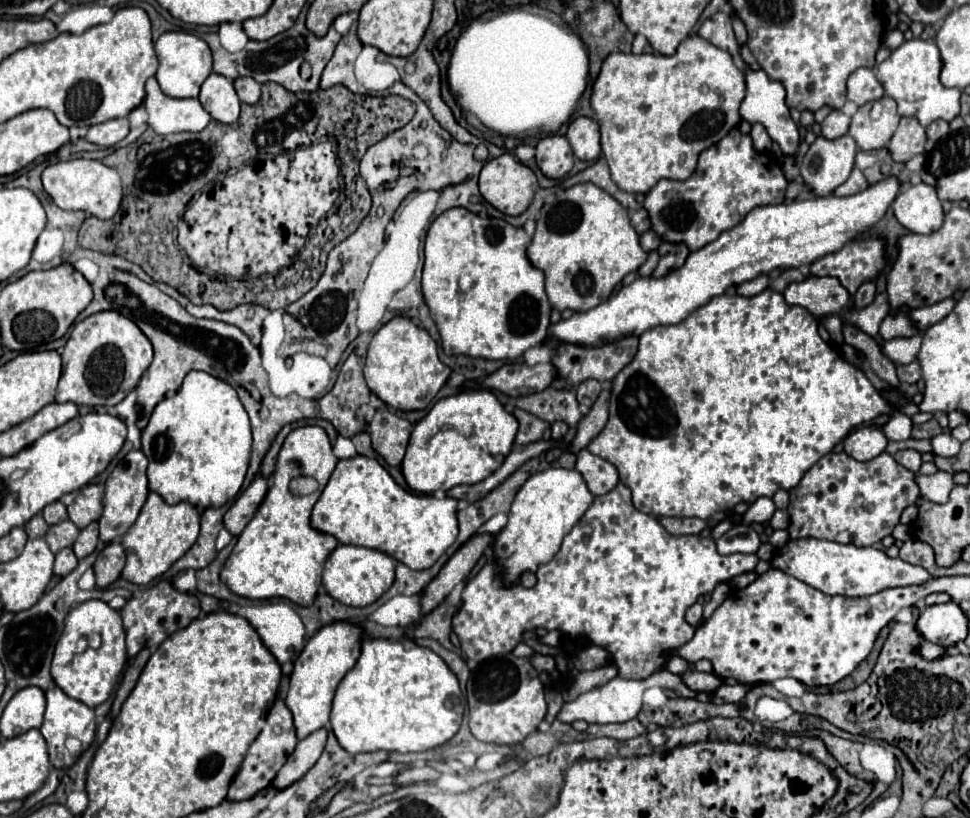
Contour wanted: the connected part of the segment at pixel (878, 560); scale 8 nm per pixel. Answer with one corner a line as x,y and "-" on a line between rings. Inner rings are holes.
802,538
790,540
782,548
776,550
772,558
772,566
780,568
782,572
810,584
812,588
824,594
840,594
840,596
870,596
882,592
886,588
896,586
912,586
924,584
932,576
922,566
912,566
900,558
888,558
882,550
876,548
856,548
852,544
838,544
828,540
816,538

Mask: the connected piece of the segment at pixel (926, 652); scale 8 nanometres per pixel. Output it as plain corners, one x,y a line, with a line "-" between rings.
922,642
922,646
918,646
914,652
916,652
918,656
926,658
926,660
934,660
934,658
938,658
938,656
942,654
942,650
944,650
944,648
940,648
938,644
932,644
932,642

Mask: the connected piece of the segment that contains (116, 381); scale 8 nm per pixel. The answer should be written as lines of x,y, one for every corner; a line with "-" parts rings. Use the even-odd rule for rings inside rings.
104,310
78,322
62,352
62,378
56,402
74,402
78,406
116,406
138,384
152,362
152,342
126,316

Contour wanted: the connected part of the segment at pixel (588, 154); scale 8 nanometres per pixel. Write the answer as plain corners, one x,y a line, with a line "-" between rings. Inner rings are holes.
580,116
570,122
566,134
572,152
580,160
596,160
600,154
600,132
598,124
592,118

